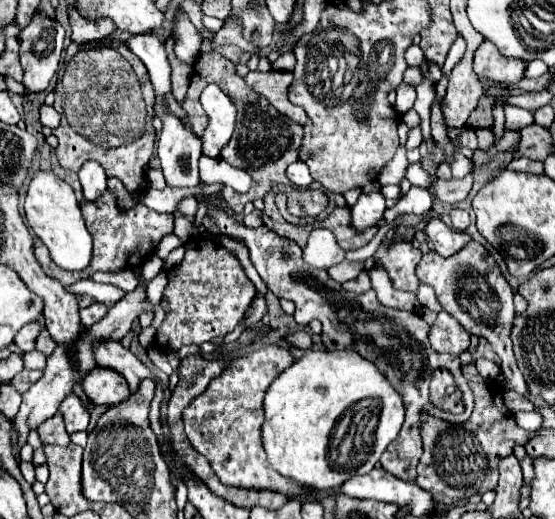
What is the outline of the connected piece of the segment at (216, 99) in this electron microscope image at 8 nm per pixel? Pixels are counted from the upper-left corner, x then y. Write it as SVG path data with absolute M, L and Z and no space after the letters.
M209 84L203 90L201 104L209 116L209 126L201 138L203 140L203 154L217 158L221 148L229 142L229 138L233 134L237 110L235 110L235 104L227 98L227 94L215 84Z

